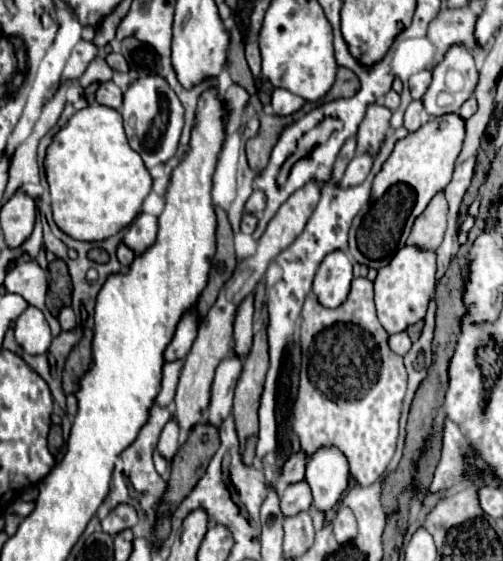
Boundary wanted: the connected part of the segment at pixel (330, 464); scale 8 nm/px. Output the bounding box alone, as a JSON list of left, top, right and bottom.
[306,447,348,513]

